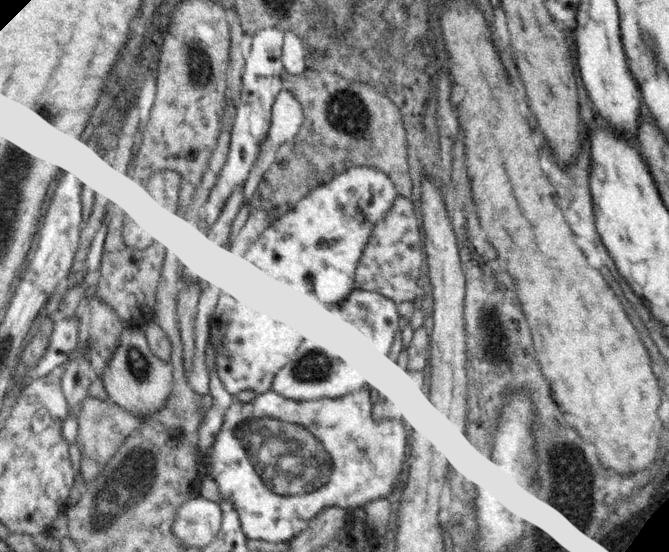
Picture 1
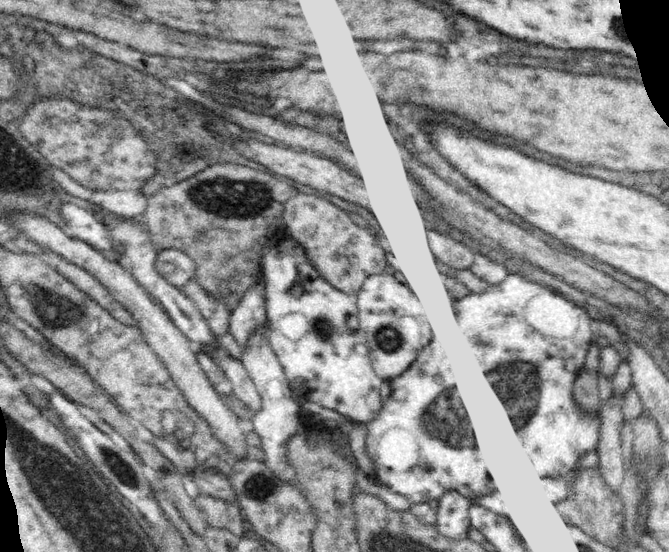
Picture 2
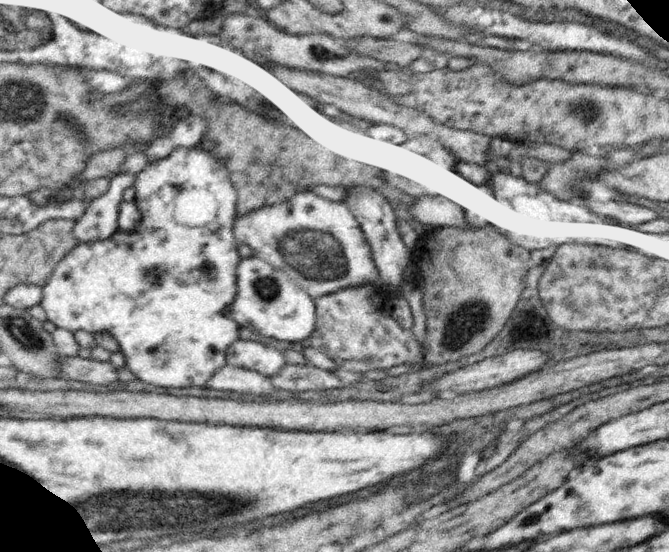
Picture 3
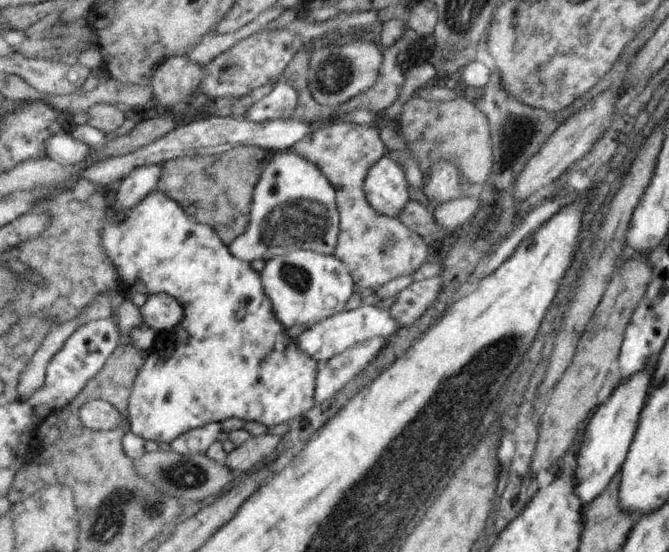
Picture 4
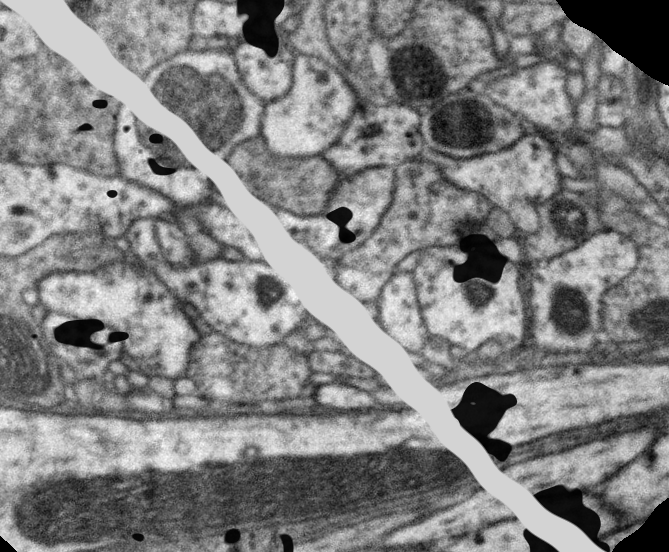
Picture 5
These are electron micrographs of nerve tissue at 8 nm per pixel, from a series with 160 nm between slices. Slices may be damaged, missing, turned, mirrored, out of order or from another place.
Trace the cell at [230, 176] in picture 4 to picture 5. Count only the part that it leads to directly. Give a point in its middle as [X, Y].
[305, 184]

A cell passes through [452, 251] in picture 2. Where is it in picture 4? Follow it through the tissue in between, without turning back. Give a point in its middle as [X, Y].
[416, 297]

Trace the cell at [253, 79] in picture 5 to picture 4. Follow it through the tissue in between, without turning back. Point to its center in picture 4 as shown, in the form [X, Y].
[139, 184]

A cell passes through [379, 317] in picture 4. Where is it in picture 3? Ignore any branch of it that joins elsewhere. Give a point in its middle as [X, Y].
[246, 354]

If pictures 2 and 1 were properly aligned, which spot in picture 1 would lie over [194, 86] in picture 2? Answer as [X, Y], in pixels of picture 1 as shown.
[458, 42]

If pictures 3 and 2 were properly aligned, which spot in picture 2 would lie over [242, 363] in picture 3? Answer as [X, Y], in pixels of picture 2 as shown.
[476, 273]

